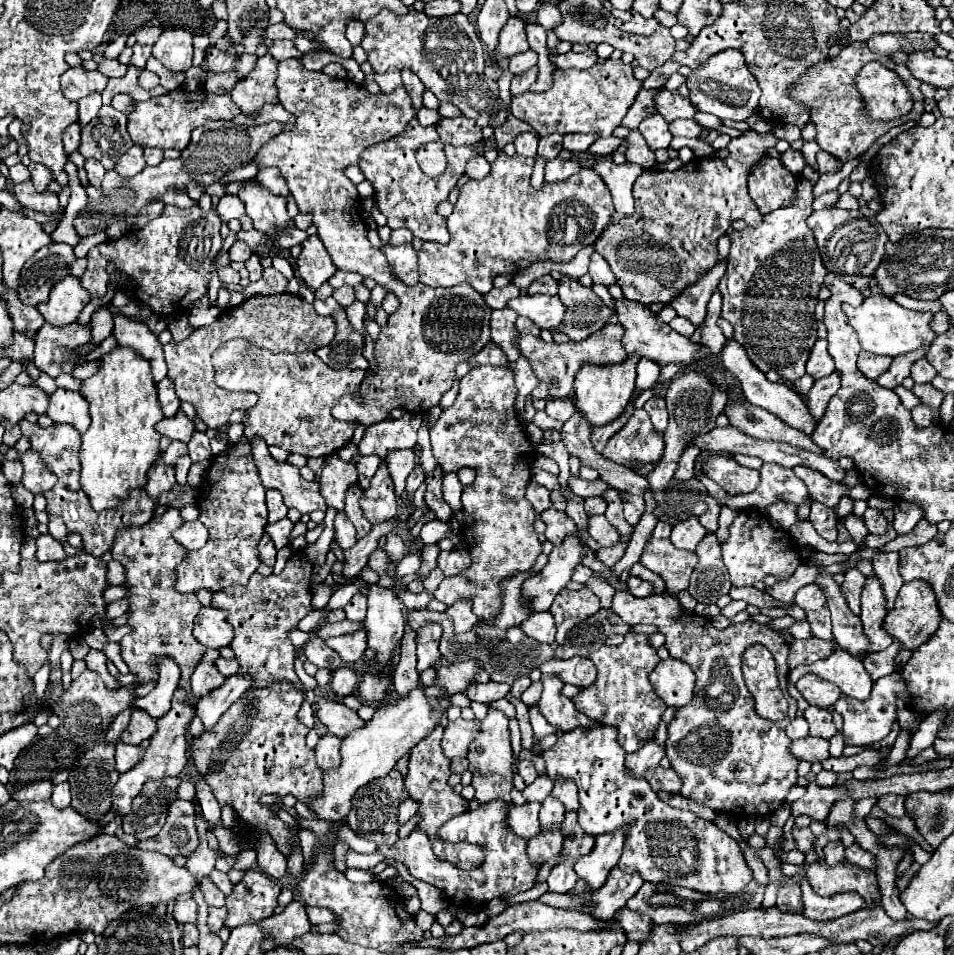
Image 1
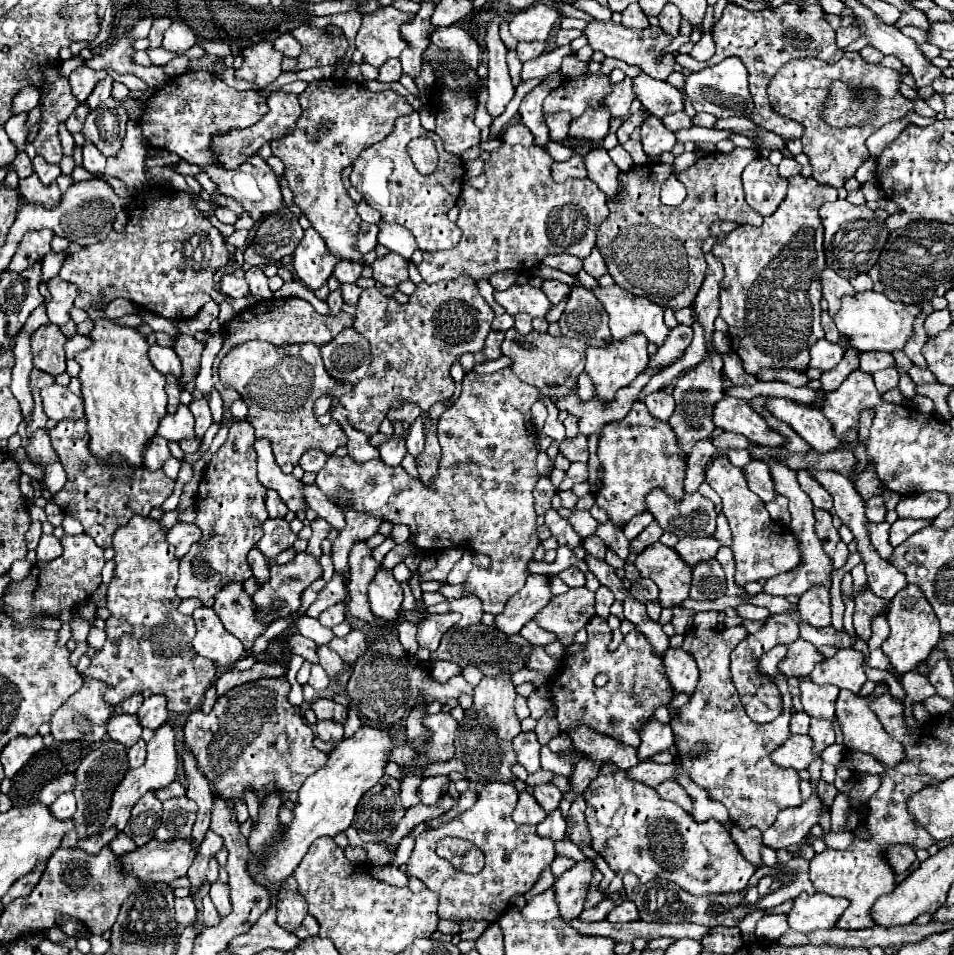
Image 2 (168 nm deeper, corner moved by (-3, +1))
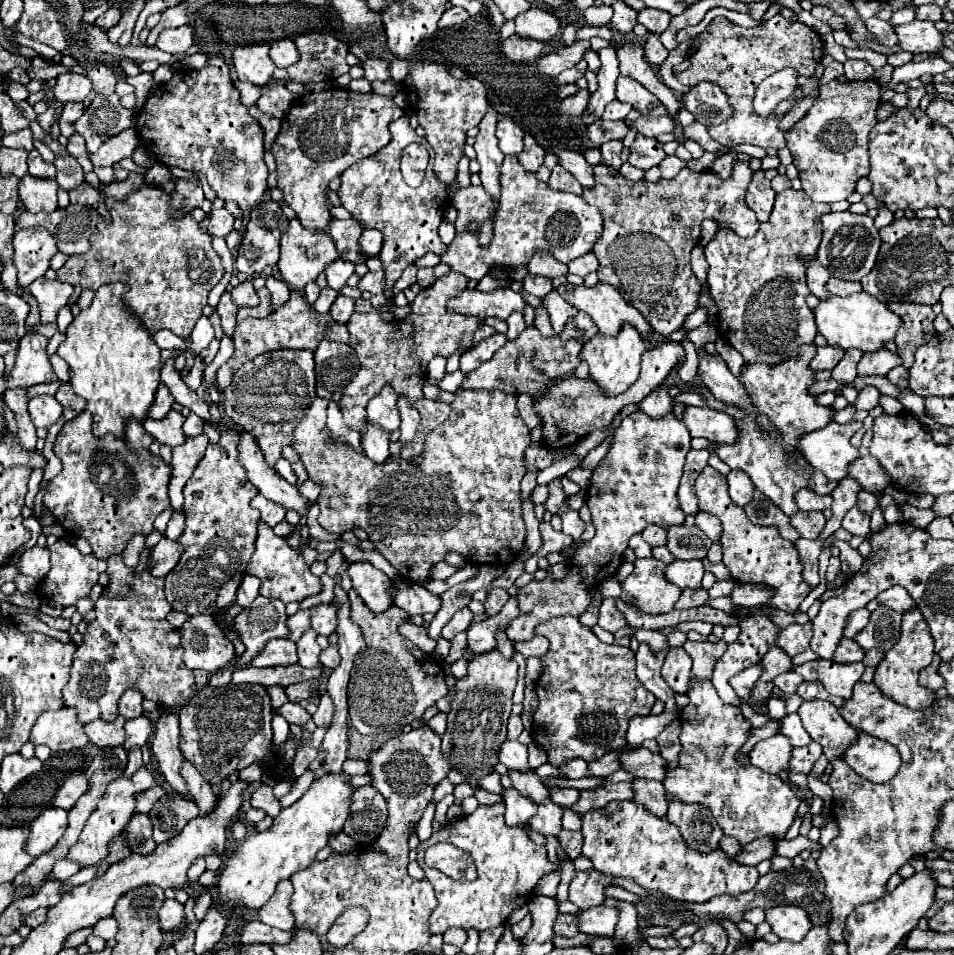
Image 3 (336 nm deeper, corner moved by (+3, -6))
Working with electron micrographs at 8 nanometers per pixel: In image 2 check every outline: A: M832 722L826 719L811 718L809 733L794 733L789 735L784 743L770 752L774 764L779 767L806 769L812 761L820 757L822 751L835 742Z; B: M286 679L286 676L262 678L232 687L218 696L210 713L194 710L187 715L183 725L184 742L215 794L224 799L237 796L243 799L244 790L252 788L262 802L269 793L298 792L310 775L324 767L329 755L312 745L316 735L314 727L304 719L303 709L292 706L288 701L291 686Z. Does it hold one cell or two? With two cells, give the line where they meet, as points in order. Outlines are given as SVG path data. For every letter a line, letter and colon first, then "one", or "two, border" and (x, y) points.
A: two, border (807, 734), (811, 740), (811, 751), (817, 757)
B: one

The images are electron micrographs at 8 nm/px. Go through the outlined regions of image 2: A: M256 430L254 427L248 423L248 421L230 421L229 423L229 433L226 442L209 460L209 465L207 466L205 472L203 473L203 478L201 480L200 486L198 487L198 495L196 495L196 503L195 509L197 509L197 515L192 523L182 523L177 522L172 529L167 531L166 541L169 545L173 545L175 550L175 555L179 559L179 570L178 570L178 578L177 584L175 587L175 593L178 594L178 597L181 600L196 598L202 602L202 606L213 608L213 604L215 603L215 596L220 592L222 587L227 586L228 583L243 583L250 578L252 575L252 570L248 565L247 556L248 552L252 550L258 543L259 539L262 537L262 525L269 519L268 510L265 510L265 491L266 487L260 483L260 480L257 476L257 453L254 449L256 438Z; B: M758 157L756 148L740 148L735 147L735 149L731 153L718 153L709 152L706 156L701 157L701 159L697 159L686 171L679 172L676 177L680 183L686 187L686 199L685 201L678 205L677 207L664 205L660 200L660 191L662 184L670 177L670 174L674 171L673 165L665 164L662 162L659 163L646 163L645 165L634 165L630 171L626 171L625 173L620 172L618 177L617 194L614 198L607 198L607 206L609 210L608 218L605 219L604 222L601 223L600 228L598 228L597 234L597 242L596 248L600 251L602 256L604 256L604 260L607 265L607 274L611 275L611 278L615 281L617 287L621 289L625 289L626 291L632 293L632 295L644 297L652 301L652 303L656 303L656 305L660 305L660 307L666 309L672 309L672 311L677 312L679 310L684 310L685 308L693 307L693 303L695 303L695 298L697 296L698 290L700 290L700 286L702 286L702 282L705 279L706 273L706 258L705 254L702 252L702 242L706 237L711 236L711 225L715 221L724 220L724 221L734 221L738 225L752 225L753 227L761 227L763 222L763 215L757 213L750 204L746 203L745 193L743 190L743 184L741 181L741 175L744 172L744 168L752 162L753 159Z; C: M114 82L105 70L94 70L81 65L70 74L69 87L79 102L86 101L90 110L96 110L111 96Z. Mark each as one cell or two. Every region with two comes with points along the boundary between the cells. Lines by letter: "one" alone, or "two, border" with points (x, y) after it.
A: two, border (194, 522), (200, 531), (200, 537), (179, 560)
B: one
C: two, border (106, 76), (92, 89), (86, 100)

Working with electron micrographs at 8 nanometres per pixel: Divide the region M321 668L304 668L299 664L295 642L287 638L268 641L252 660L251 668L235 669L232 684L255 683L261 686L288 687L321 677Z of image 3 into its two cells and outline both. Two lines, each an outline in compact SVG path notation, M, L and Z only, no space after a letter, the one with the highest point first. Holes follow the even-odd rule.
M283 638L268 641L266 647L263 647L263 650L255 655L251 667L273 668L293 664L299 664L296 644Z
M300 664L275 666L273 668L251 667L235 669L232 672L232 684L255 683L261 686L288 687L305 680L321 677L321 668L304 668Z

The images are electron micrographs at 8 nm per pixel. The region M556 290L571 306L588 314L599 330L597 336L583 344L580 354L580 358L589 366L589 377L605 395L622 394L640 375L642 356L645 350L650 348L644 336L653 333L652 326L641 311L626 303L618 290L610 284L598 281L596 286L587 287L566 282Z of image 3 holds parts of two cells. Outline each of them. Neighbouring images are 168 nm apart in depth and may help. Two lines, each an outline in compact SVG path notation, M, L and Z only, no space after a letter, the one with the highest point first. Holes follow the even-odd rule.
M598 281L596 286L587 287L566 282L558 286L556 290L571 306L575 306L578 311L588 314L598 328L599 334L603 334L603 336L617 336L618 332L622 330L622 325L626 324L634 326L635 330L642 336L653 333L652 326L646 321L641 311L635 310L634 306L626 303L618 290L614 286L610 286L610 284Z
M631 324L622 325L617 336L598 334L583 344L580 358L589 366L589 377L597 383L605 395L622 394L622 391L636 382L641 370L641 359L650 345Z

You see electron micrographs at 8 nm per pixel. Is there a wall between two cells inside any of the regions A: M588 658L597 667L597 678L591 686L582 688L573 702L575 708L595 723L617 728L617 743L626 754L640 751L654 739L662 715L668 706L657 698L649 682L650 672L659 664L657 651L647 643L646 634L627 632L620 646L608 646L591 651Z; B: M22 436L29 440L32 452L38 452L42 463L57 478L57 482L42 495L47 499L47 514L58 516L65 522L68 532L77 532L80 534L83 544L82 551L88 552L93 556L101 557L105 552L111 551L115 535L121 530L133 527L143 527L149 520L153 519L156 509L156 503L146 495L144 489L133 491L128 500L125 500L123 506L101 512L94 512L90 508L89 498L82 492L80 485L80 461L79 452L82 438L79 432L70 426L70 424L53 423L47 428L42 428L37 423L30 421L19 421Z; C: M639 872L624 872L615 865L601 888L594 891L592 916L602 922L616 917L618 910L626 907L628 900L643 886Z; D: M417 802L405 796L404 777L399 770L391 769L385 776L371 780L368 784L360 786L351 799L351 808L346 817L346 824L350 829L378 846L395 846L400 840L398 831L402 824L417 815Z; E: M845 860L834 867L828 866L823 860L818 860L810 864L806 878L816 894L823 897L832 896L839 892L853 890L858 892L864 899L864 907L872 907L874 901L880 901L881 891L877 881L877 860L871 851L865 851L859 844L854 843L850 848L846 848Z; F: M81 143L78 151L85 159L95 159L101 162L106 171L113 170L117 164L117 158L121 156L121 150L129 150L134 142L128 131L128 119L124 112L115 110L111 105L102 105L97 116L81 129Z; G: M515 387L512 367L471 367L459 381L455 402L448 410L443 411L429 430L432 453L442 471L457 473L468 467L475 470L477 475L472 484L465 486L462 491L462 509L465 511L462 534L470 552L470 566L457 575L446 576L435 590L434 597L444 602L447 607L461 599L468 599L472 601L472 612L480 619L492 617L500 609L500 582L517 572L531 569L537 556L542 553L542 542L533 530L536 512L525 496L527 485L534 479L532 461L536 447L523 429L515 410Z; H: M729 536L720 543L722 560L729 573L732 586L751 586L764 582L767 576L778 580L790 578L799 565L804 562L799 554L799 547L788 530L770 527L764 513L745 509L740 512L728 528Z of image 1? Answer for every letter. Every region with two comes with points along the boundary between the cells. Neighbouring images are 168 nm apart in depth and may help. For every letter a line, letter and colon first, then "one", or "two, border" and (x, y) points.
A: one
B: one
C: one
D: two, border (405, 796), (397, 808), (396, 823), (399, 827)
E: two, border (844, 860), (855, 866), (867, 868), (874, 873)
F: one
G: one
H: one

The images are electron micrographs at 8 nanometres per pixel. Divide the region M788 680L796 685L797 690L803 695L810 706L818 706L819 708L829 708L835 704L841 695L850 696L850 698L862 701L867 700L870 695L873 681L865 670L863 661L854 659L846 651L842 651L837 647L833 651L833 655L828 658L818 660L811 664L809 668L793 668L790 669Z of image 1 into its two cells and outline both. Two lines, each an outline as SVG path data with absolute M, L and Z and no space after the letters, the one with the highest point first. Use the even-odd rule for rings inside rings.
M839 647L833 651L833 655L818 660L809 668L790 669L788 680L796 685L798 678L806 673L813 673L823 680L828 680L840 688L842 695L859 701L867 700L874 681L865 670L862 660L854 659Z
M813 673L801 675L796 683L796 688L810 706L819 708L829 708L842 695L838 686Z

